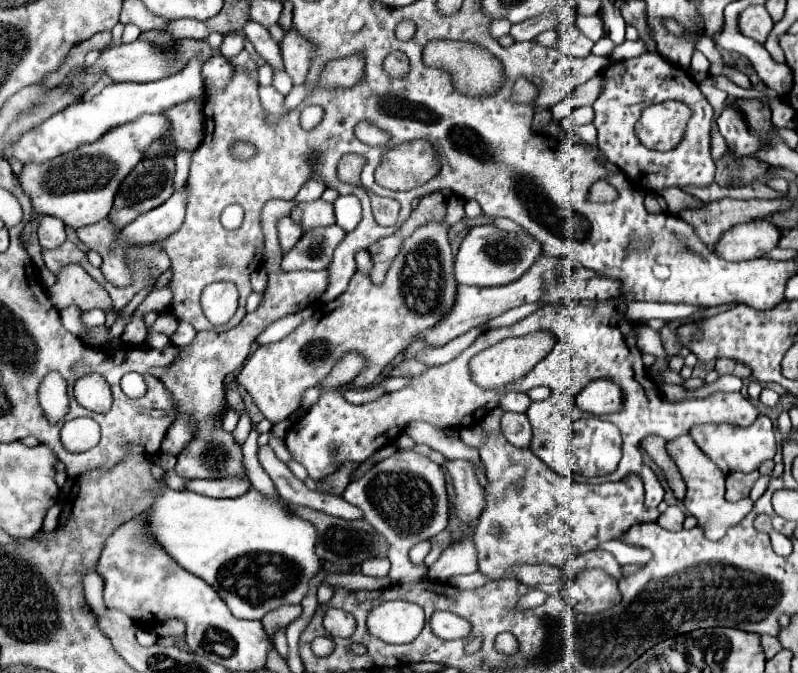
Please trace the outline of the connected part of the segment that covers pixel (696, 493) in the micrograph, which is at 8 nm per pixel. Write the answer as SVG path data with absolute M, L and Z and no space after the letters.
M682 435L678 437L678 441L670 441L668 443L668 453L672 455L672 459L676 461L684 481L686 481L686 497L684 497L684 507L688 509L688 513L692 513L698 523L706 529L706 537L716 541L720 537L724 537L726 529L740 523L750 511L752 511L752 501L738 501L738 503L728 503L724 499L724 473L696 447L696 443L692 441L690 435Z

